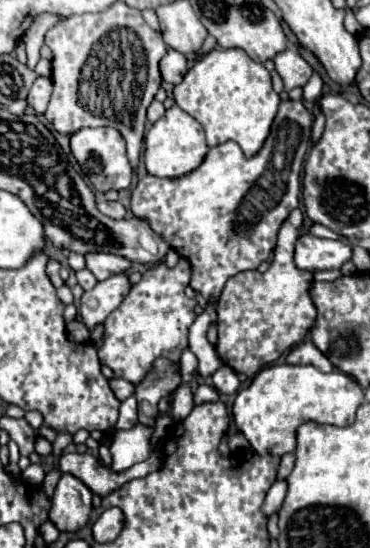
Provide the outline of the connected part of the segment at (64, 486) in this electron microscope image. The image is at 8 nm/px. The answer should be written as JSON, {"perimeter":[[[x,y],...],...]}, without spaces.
{"perimeter":[[[62,474],[50,506],[50,522],[60,532],[76,532],[84,528],[92,512],[90,488],[72,474]]]}

